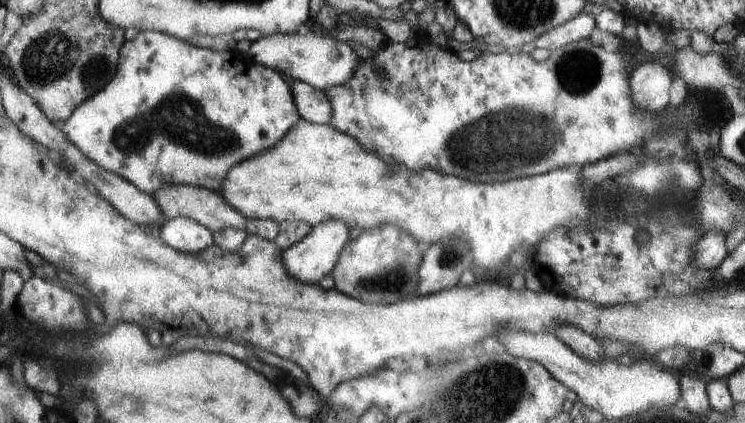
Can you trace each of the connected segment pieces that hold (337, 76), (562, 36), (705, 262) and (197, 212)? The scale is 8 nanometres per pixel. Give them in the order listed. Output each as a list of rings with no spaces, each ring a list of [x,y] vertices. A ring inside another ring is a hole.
[[[306,29],[291,35],[263,36],[252,43],[246,55],[266,68],[277,70],[290,81],[302,81],[325,91],[346,82],[353,75],[357,62],[362,60],[346,42],[338,42],[334,37],[334,34],[319,36]]]
[[[582,11],[573,19],[567,20],[560,26],[541,34],[534,40],[534,46],[555,51],[565,47],[567,44],[588,39],[595,27],[594,16]]]
[[[714,228],[704,233],[693,249],[693,261],[700,268],[716,270],[729,254],[727,238],[728,234]]]
[[[162,185],[151,194],[151,197],[160,207],[165,220],[188,217],[203,224],[213,233],[226,227],[234,227],[246,232],[245,224],[248,218],[234,210],[216,191],[192,185]]]

